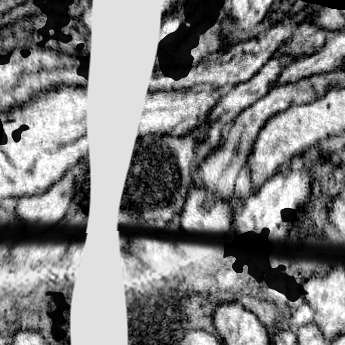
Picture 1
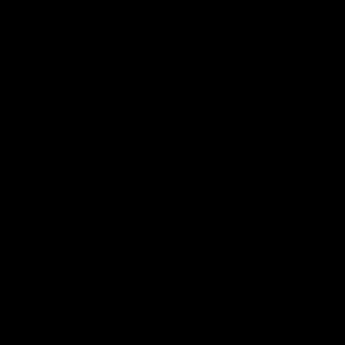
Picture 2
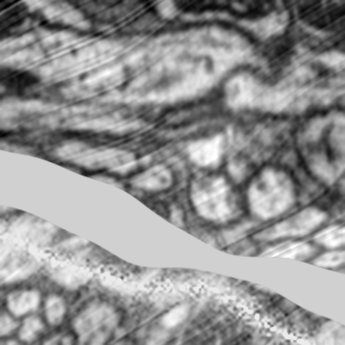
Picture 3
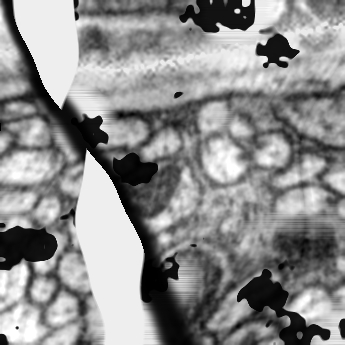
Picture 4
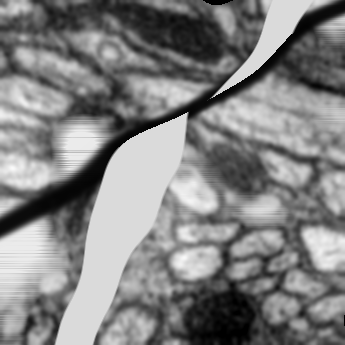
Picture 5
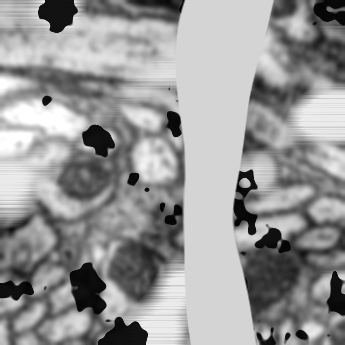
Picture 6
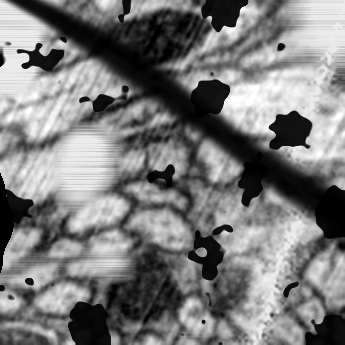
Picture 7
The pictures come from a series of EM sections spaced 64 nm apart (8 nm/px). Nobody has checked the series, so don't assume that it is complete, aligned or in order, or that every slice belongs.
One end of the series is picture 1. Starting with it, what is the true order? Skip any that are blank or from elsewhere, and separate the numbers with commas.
1, 5, 7, 6, 3, 4

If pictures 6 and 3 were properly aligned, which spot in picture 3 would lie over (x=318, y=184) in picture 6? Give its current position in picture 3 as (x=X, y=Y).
(x=322, y=211)

